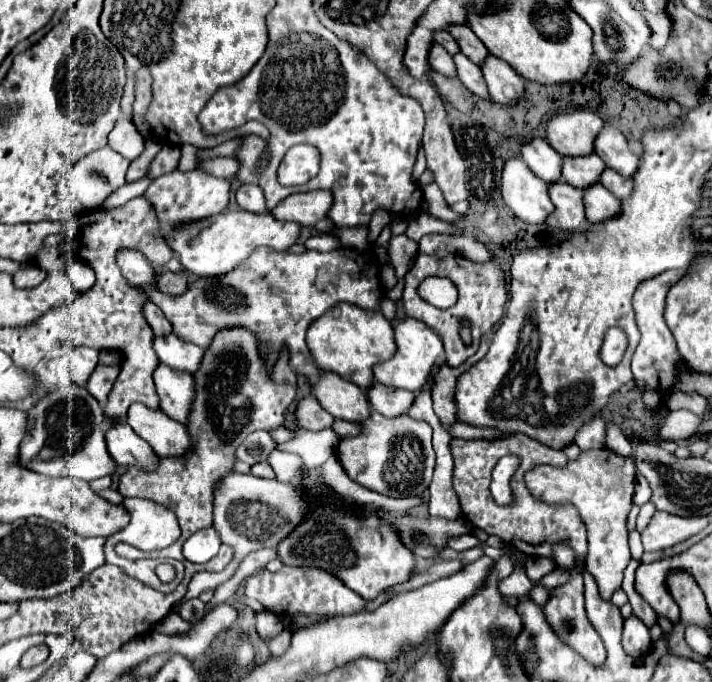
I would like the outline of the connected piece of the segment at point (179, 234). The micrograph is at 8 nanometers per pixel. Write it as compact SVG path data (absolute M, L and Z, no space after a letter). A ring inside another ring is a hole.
M225 211L209 219L189 223L189 227L177 227L177 231L169 231L167 243L179 255L181 265L187 271L195 273L197 277L213 277L213 275L223 275L233 271L259 245L269 245L275 251L283 251L283 249L287 251L293 243L297 243L299 233L301 233L299 223L279 221L269 211L267 213ZM193 227L199 227L199 231L193 233Z

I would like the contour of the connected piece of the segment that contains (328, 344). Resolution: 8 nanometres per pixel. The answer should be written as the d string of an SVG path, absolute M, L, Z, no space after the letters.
M339 303L329 313L319 317L307 331L309 351L321 371L337 373L339 377L369 389L373 385L373 365L395 355L393 325L379 311L359 311L349 303Z

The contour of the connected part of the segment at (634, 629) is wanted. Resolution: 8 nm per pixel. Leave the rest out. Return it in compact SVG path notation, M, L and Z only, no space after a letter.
M631 615L625 619L625 631L623 631L623 647L631 657L641 657L647 655L651 649L651 635L645 623Z

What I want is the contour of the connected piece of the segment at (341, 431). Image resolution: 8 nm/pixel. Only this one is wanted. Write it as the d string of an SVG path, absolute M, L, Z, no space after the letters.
M335 419L334 423L332 424L332 428L338 435L339 439L346 436L357 436L361 430L359 424L339 419Z

